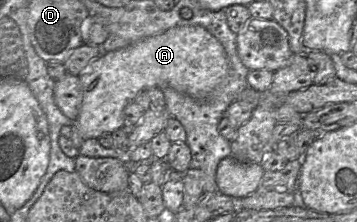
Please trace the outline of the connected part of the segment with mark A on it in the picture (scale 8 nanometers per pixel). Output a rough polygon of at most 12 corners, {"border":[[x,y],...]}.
{"border":[[178,26],[105,52],[78,75],[71,140],[123,126],[140,91],[206,99],[222,44]]}

